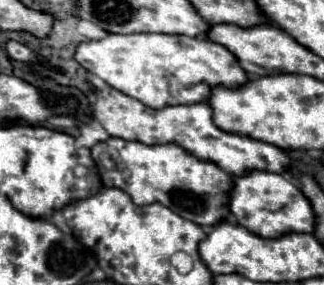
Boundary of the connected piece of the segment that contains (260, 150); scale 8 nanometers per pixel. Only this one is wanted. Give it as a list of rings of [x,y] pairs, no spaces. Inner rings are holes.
[[[103,84],[97,88],[97,104],[91,114],[101,122],[101,126],[117,138],[143,142],[143,144],[179,144],[183,150],[193,154],[199,160],[209,160],[231,176],[245,176],[253,170],[265,170],[275,174],[287,174],[291,170],[291,158],[279,146],[253,140],[239,134],[223,132],[213,124],[213,110],[209,104],[191,104],[191,106],[167,106],[153,110],[139,100]]]

